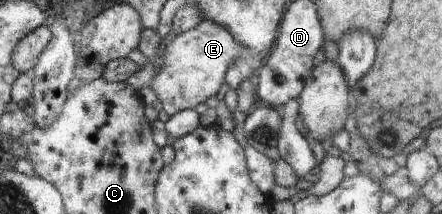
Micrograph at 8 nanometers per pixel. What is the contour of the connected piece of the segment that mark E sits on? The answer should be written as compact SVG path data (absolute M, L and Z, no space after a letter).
M204 18L196 27L178 34L170 43L163 45L162 64L149 86L168 115L194 110L196 105L204 103L212 95L221 95L219 89L225 81L227 69L242 50L241 44L234 41L225 27Z

